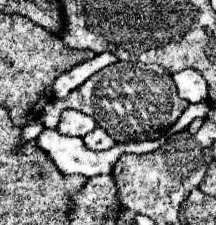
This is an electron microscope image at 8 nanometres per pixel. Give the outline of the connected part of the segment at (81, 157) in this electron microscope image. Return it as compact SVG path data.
M44 128L44 130L38 134L36 142L38 142L38 148L48 154L48 158L54 162L54 166L56 166L62 174L66 174L66 176L68 176L68 174L82 174L82 176L88 176L88 178L92 178L94 174L110 174L114 162L118 162L118 158L120 158L124 152L146 154L146 152L156 150L156 148L160 146L158 140L154 140L154 142L134 142L134 144L128 142L128 144L116 144L116 146L112 146L112 148L106 150L106 152L94 152L94 150L86 150L86 146L84 146L84 142L82 142L80 138L72 138L72 136L58 134L58 132L52 130L52 128Z

